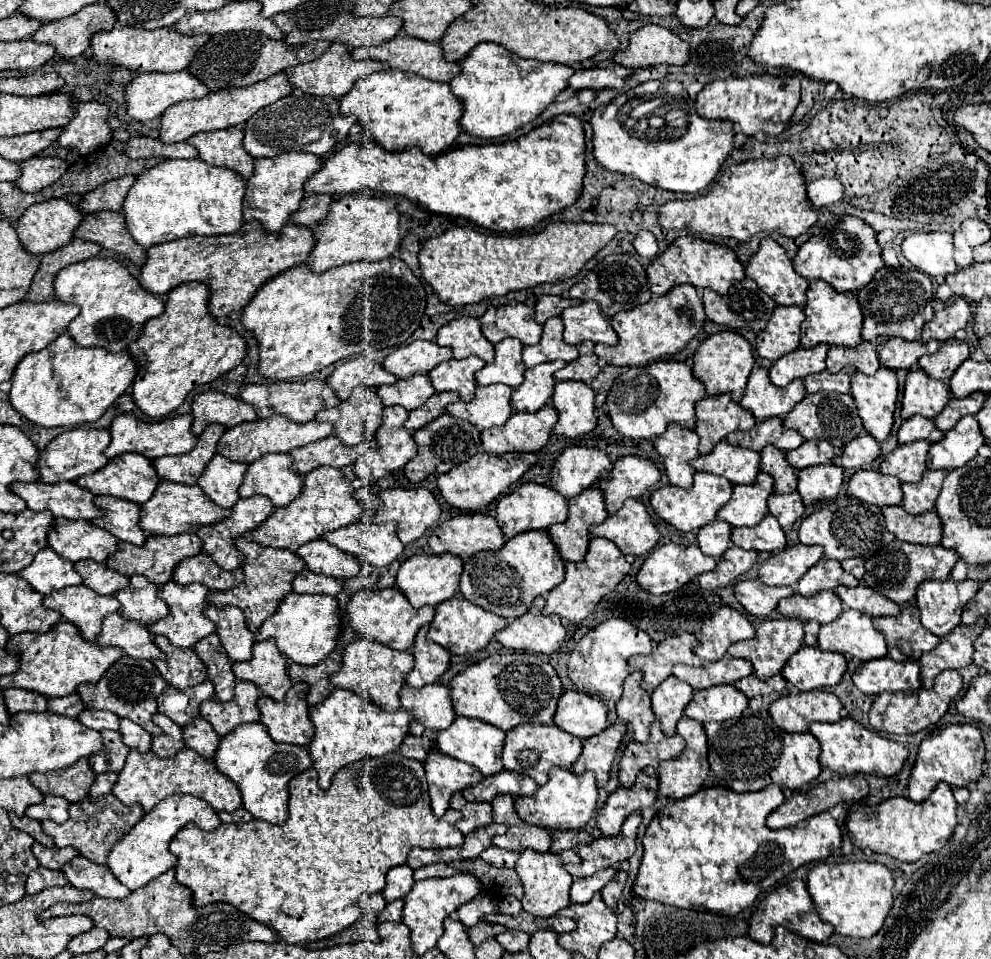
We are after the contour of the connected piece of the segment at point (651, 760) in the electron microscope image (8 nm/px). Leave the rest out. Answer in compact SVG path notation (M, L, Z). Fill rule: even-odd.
M654 720L650 724L650 740L644 742L644 744L630 742L626 746L626 750L622 752L620 772L618 772L620 784L630 788L636 782L636 776L642 768L648 768L648 766L658 768L660 762L680 756L684 746L686 744L684 744L684 738L680 734L664 736L658 720Z

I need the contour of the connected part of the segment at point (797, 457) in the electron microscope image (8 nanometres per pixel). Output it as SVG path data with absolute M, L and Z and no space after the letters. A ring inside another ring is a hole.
M802 442L802 446L798 446L796 450L786 452L786 460L796 470L830 462L830 458L818 450L816 442Z

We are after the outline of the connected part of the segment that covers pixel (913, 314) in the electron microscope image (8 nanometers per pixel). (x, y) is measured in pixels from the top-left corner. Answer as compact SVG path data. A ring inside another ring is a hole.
M906 266L900 268L880 268L874 274L874 280L866 284L866 288L860 288L856 292L858 304L864 314L864 326L862 326L862 340L874 342L878 336L894 336L894 338L904 338L904 340L918 340L922 326L932 312L932 280L920 272L912 270Z

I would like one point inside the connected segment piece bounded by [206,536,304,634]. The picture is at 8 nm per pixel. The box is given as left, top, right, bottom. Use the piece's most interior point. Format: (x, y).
(268, 573)

